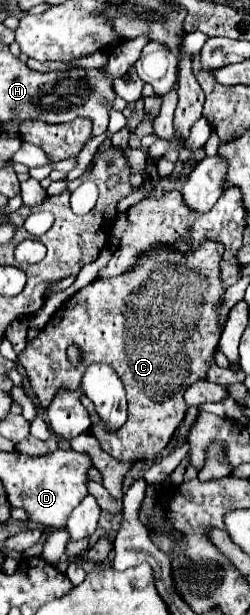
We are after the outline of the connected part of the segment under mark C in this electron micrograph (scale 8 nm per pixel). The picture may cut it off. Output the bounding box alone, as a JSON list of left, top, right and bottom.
[19,244,225,462]

